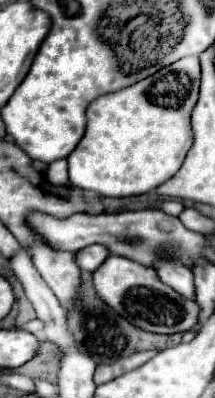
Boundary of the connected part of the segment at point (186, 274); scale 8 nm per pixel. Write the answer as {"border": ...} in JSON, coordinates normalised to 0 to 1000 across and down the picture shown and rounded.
{"border":[[[744,651],[735,661],[716,661],[716,676],[735,681],[735,696],[809,721],[809,731],[828,731],[837,741],[865,746],[902,746],[902,696],[893,681],[828,651]]]}

